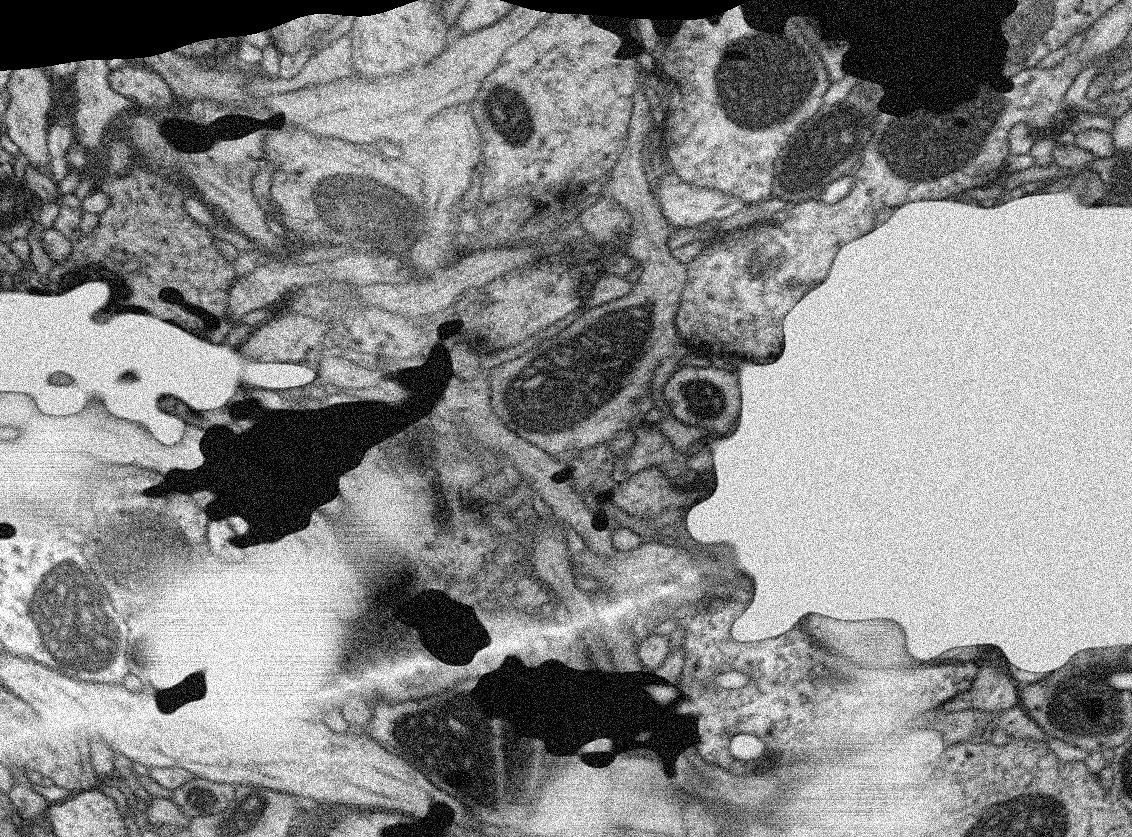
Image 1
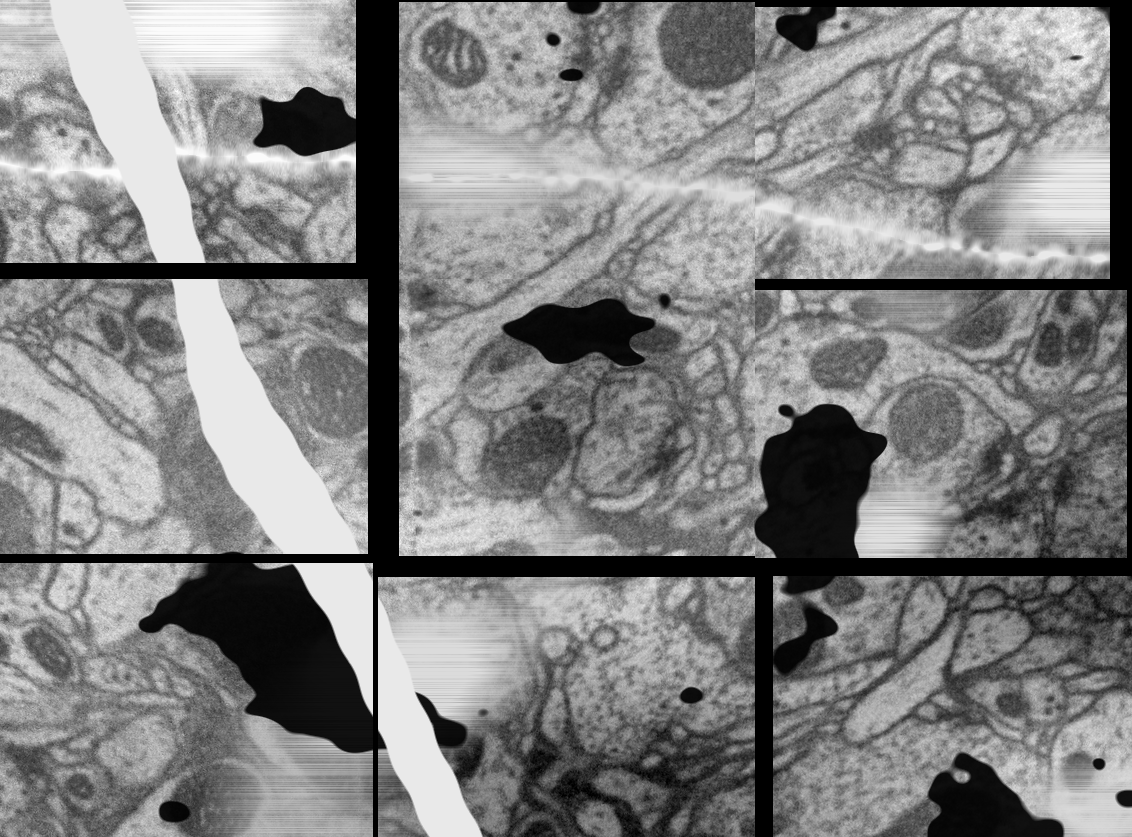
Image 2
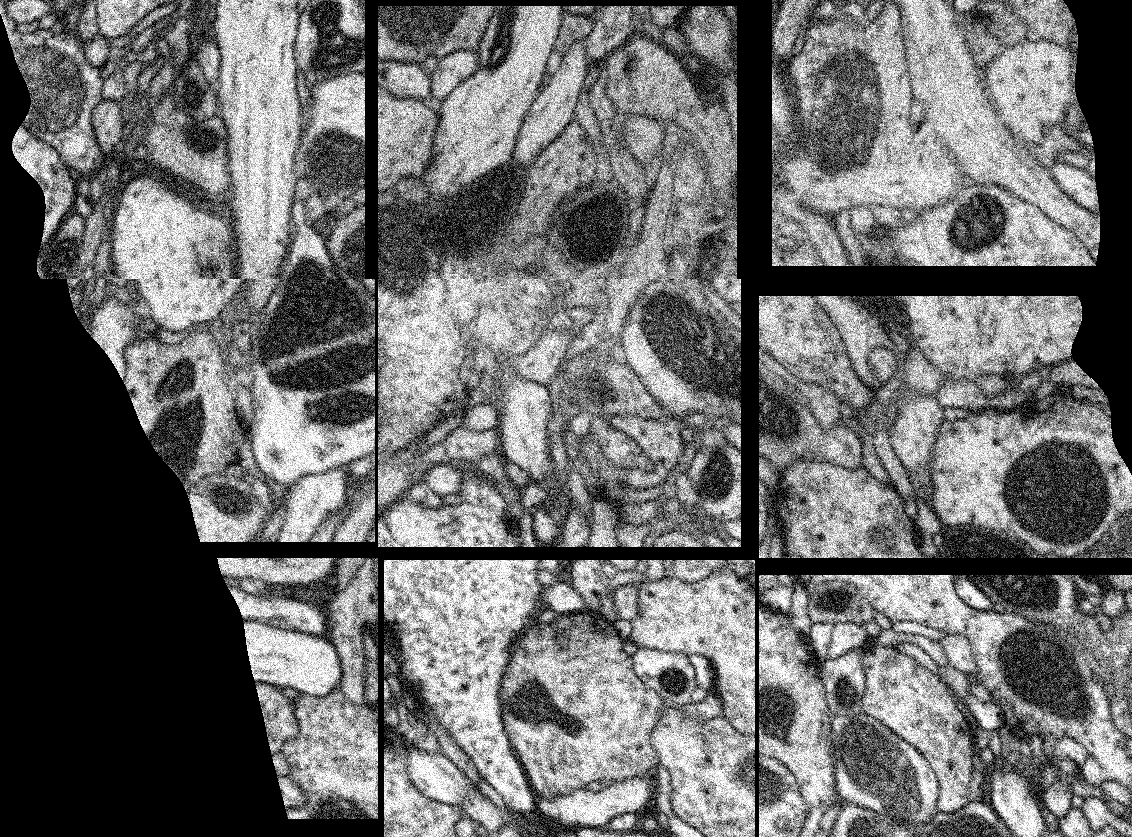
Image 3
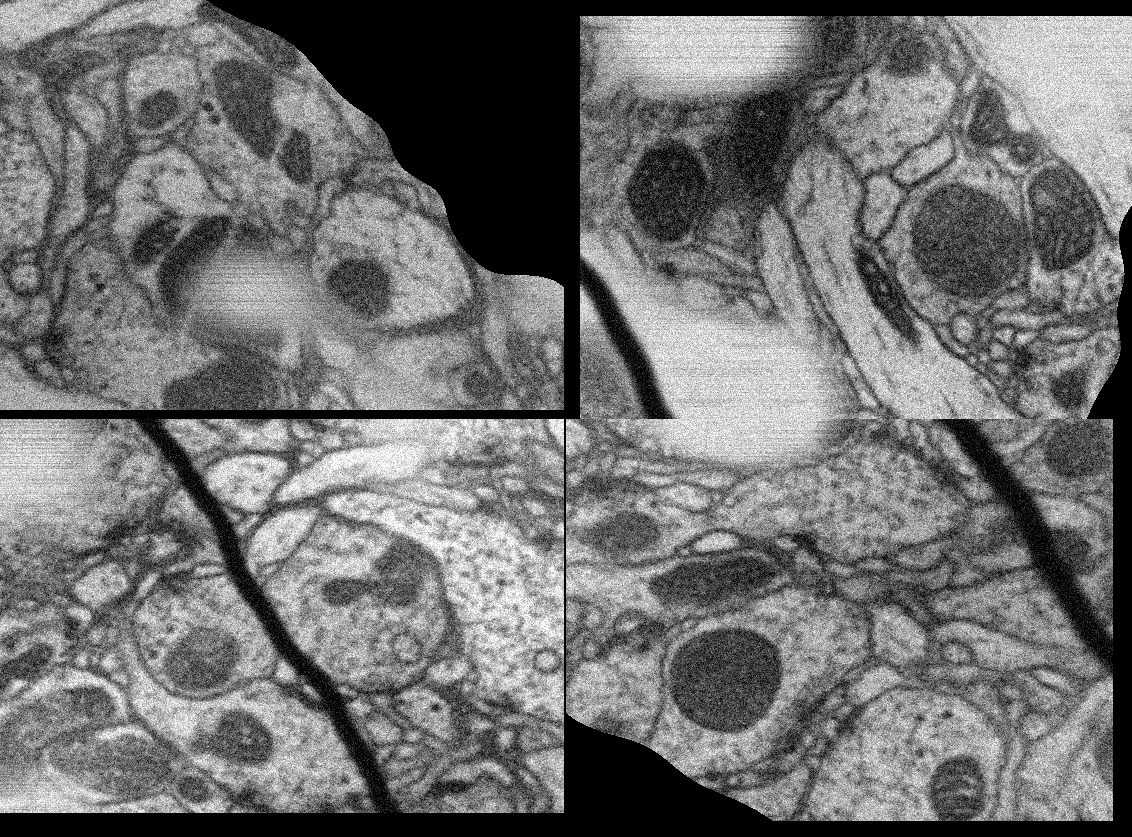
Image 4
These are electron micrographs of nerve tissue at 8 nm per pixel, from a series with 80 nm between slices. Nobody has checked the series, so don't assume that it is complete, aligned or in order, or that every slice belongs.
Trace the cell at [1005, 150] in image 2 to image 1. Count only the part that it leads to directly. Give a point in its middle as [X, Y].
[1131, 131]

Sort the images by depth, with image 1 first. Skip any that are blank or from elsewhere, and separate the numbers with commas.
1, 3, 4, 2

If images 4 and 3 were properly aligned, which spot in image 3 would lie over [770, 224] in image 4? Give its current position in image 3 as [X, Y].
[541, 133]

